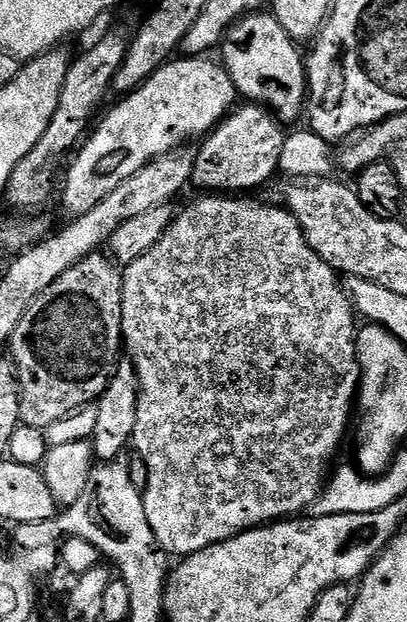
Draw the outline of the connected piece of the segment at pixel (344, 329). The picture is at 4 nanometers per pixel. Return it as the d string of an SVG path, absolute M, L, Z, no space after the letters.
M201 197L190 205L186 211L178 210L173 217L173 224L166 229L163 237L151 249L151 253L143 253L139 261L135 261L122 274L121 277L121 296L123 297L123 321L121 322L121 337L123 340L123 351L128 362L132 363L139 377L139 405L137 406L137 416L135 417L135 429L133 430L132 446L136 454L143 457L147 465L149 480L144 494L147 496L145 508L147 509L147 521L151 521L151 533L159 541L159 545L171 557L186 557L199 553L200 550L207 549L208 546L215 545L217 542L225 542L229 538L255 528L258 525L270 524L274 521L284 520L286 517L297 517L302 513L308 512L313 502L320 497L323 488L327 482L327 476L330 474L331 466L329 462L333 459L333 454L337 451L337 446L341 443L341 438L345 435L345 425L349 421L349 406L353 403L353 394L357 391L357 383L362 382L361 366L357 364L357 332L358 328L353 327L355 320L355 310L348 296L342 287L342 280L338 272L333 270L315 249L306 241L303 229L299 221L284 206L272 207L269 203L252 203L249 197Z

